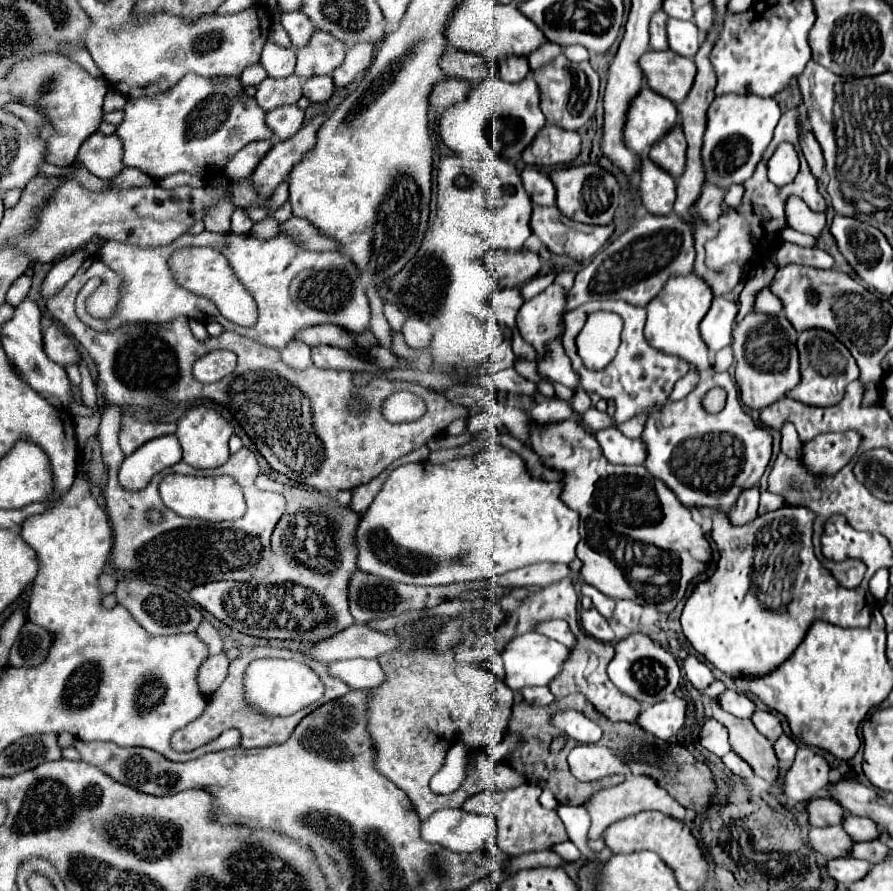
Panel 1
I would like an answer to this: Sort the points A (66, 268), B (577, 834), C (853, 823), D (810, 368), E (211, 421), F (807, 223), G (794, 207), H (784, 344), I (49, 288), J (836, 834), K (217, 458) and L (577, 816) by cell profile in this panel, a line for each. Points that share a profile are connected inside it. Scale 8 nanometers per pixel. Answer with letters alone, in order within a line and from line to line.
A I
B L
C
D
E K
F G
H
J

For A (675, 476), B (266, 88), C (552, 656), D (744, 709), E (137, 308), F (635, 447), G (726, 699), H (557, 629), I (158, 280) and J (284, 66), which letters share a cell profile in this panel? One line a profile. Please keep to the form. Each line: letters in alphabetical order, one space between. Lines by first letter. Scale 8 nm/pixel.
A
B
C
D G
E I
F
H
J

